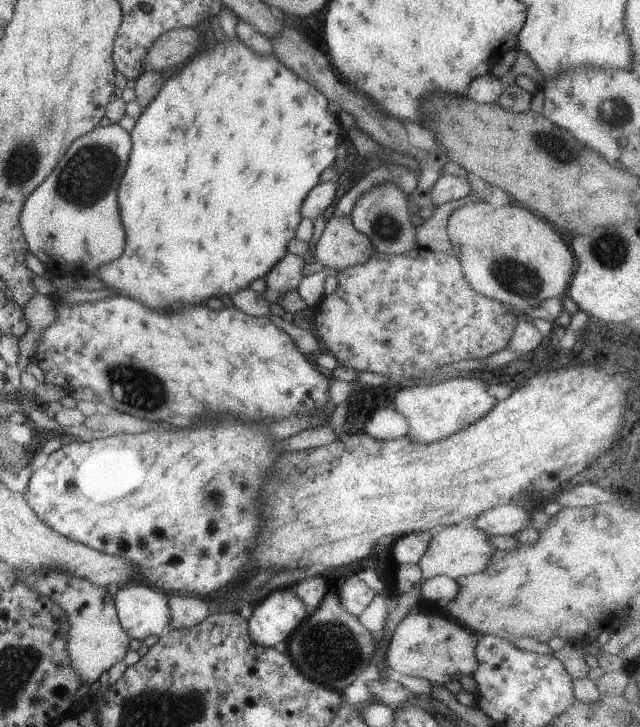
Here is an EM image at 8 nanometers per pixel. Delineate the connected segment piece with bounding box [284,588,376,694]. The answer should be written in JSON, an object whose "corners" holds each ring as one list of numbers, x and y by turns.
{"corners":[[333,588,322,599,316,612,309,614,292,632,284,647,302,674,341,694,370,666,374,648,376,645,370,631,360,623,357,616,344,608]]}

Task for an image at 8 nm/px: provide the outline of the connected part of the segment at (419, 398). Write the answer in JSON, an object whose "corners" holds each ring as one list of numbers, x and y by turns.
{"corners":[[480,378,449,379,448,382,428,384,428,386,404,386,395,394,394,408,404,414,408,420,407,436,418,444,432,444,444,440,482,416,486,416,494,408,494,398,487,392,489,385]]}

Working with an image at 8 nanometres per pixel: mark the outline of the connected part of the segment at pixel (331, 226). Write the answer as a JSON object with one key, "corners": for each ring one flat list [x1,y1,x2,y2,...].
{"corners":[[332,215,314,247,316,260,334,273,364,264,376,252,368,236,354,228,350,215]]}

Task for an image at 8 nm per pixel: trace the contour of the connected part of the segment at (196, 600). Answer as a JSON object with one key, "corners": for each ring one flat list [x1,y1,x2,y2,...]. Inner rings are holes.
{"corners":[[169,594,168,606,170,606,169,628,192,628,210,614,209,604,198,596]]}

